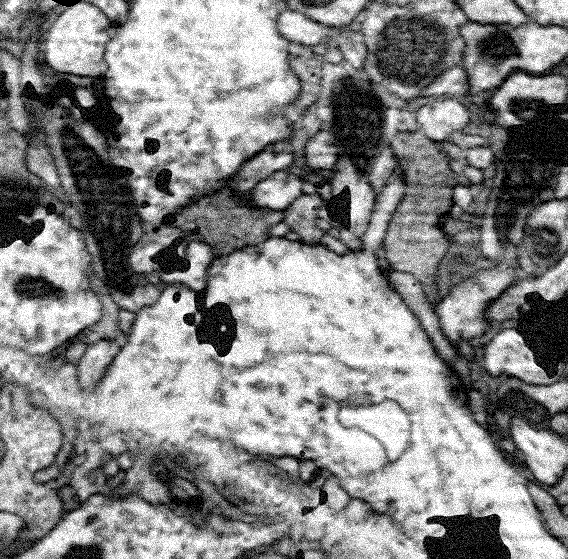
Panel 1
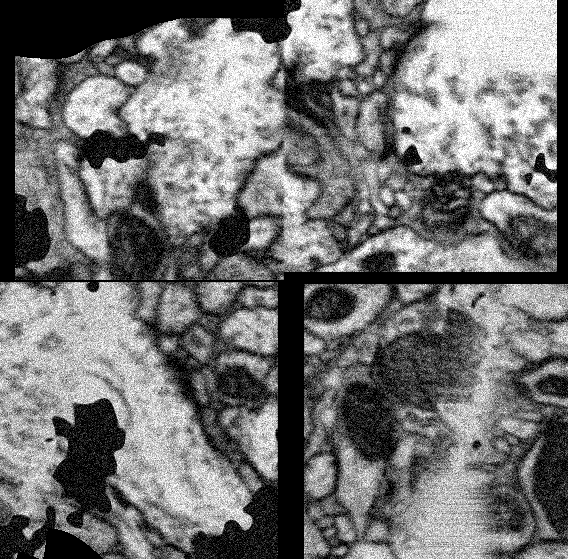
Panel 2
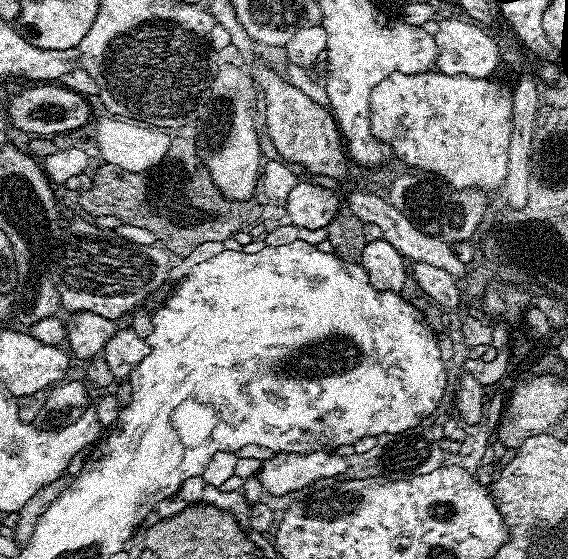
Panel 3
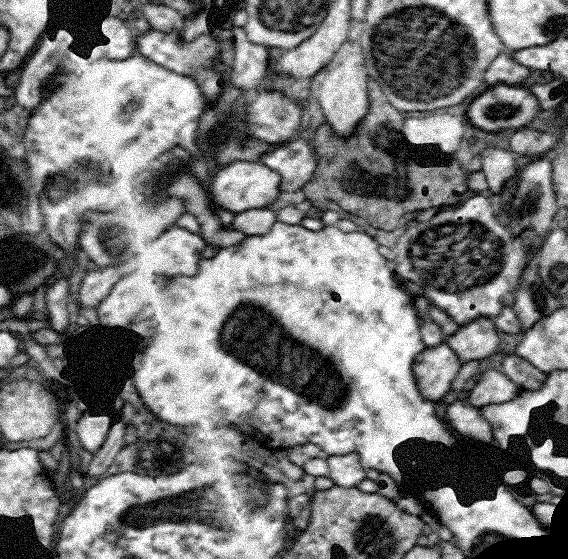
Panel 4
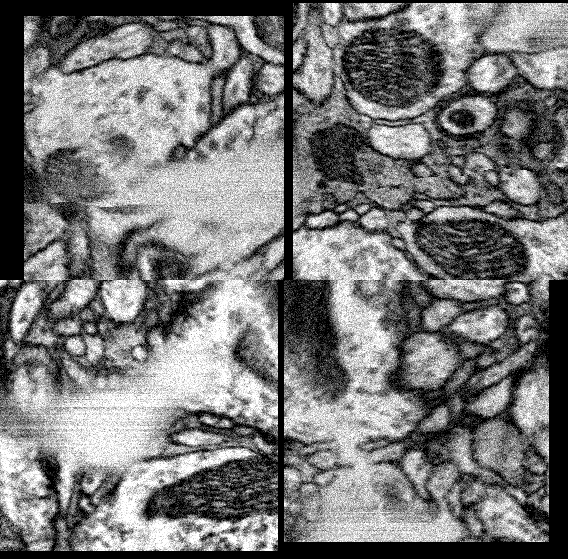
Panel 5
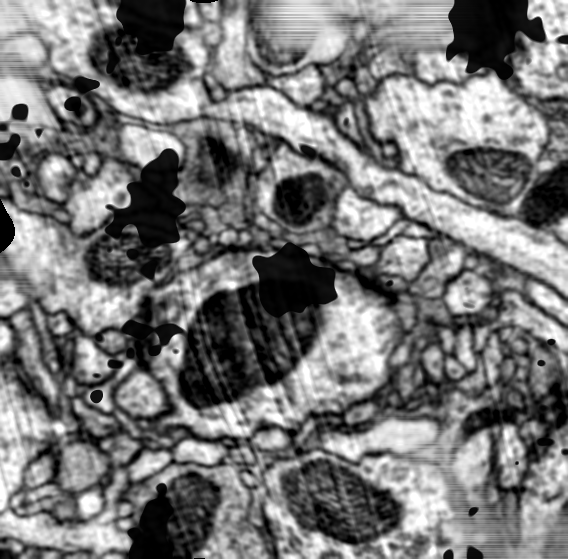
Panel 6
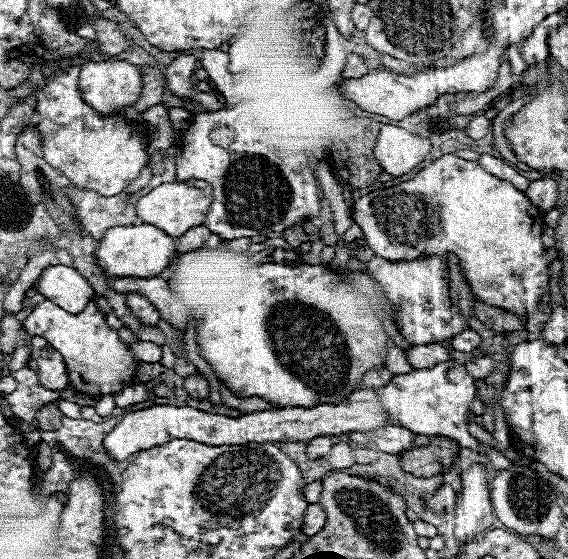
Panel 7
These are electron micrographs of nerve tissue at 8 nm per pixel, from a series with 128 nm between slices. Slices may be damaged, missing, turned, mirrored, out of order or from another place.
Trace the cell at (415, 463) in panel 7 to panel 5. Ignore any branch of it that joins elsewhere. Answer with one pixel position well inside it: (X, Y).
(496, 446)

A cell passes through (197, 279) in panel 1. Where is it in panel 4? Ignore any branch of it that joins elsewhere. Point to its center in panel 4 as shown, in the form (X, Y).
(178, 252)

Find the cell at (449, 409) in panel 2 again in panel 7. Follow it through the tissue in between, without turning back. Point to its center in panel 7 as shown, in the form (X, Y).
(398, 152)

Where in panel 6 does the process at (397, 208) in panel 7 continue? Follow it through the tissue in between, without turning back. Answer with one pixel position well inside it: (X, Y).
(91, 203)

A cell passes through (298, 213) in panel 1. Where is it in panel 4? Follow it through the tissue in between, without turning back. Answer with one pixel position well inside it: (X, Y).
(289, 216)

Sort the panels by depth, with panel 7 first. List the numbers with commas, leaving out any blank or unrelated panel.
7, 6, 5, 4, 3, 2, 1

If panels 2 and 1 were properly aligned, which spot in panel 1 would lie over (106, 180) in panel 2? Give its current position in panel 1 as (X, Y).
(75, 117)

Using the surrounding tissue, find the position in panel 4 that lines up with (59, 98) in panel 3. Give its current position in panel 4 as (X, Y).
(508, 91)

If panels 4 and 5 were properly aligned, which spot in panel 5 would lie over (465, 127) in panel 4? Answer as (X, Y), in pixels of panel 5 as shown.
(438, 130)

